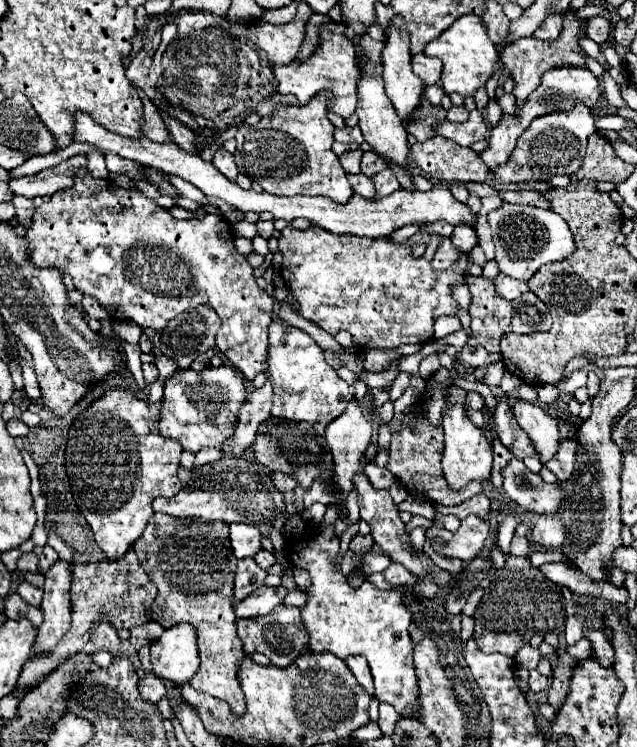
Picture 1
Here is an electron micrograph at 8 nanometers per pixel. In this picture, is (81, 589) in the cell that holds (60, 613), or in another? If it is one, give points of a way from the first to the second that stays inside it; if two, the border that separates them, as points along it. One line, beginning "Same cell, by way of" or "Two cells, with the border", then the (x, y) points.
Two cells, with the border (33, 655), (47, 656), (51, 651), (55, 650), (64, 634), (67, 634), (70, 629), (70, 586), (73, 578), (73, 565)

